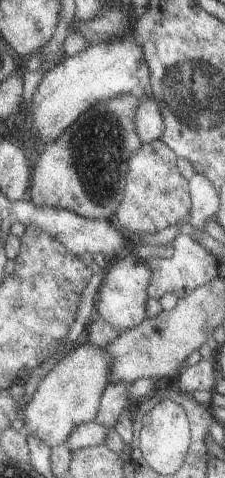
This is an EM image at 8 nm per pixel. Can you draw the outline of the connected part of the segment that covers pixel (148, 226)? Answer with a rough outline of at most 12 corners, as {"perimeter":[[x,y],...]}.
{"perimeter":[[160,139],[129,159],[113,221],[126,238],[189,214],[178,156]]}

